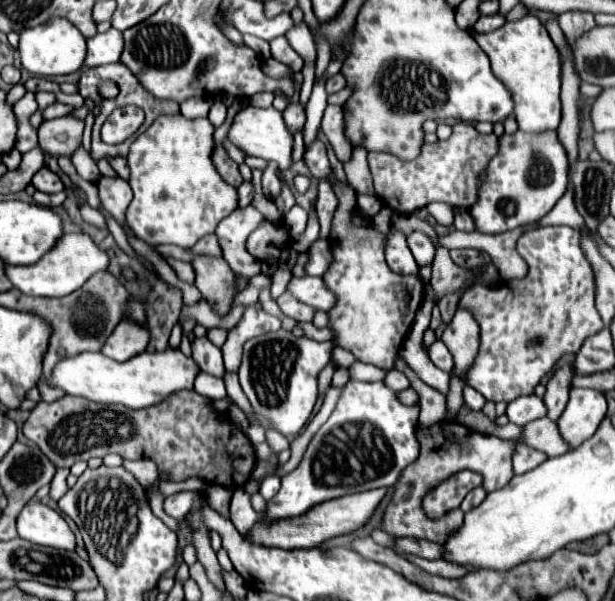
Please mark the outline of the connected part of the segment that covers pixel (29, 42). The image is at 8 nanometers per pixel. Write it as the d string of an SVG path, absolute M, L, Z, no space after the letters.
M51 19L49 23L43 23L41 27L25 29L19 41L21 65L29 73L41 75L41 77L55 77L55 75L65 75L65 73L73 73L81 69L85 51L87 51L85 37L67 19Z

